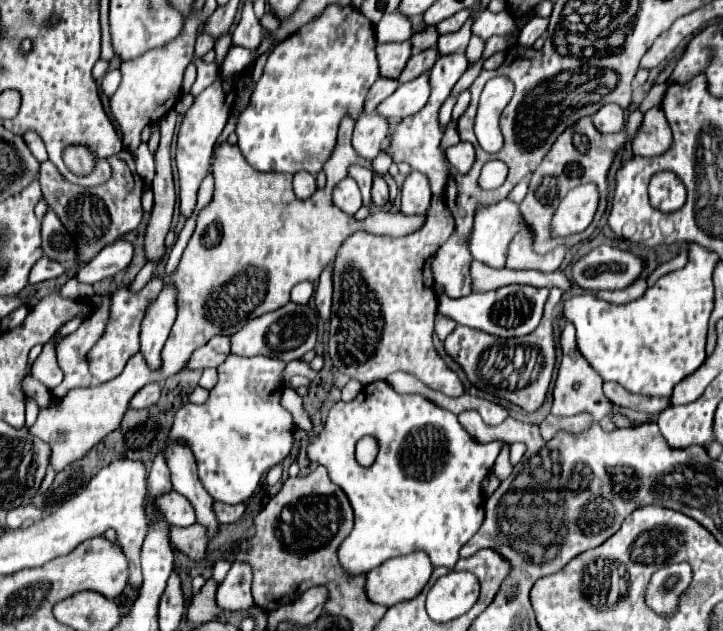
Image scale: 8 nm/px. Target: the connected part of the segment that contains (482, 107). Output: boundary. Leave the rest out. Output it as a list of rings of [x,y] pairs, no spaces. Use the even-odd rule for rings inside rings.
[[[496,76],[488,80],[482,90],[476,122],[474,122],[474,132],[480,146],[486,152],[498,152],[500,146],[504,144],[498,120],[502,110],[508,106],[512,94],[514,94],[514,86],[505,76]]]

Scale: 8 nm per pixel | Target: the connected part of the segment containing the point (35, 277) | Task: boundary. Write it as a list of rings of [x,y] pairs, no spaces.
[[[40,258],[30,272],[30,284],[52,280],[52,278],[58,278],[62,274],[64,274],[64,266],[60,262],[52,262],[50,258]]]

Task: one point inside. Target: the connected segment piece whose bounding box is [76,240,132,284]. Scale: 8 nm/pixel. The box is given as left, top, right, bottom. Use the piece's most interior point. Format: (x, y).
(117, 256)

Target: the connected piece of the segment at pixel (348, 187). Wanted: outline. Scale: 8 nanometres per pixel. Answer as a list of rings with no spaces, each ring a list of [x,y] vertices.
[[[344,178],[334,190],[332,190],[332,202],[336,208],[340,208],[346,214],[356,214],[358,208],[362,206],[360,190],[354,178]]]

